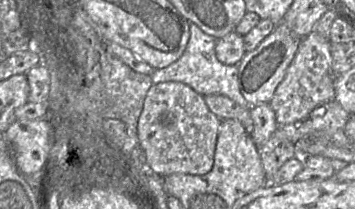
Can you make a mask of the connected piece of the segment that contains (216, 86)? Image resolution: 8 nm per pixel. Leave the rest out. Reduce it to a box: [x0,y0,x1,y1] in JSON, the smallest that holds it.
[150,22,251,107]

